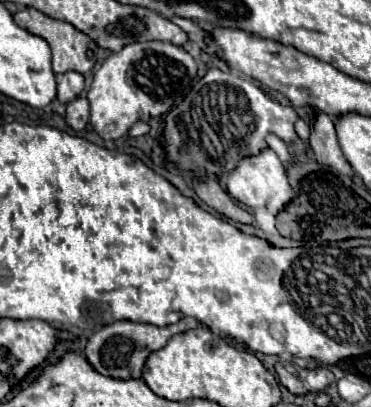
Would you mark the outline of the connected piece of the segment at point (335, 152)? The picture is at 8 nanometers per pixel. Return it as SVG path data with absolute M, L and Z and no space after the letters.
M314 111L314 113L316 113L316 119L310 125L310 129L312 129L310 147L316 155L316 161L320 161L320 165L328 165L330 169L336 169L342 175L354 177L354 169L350 167L350 163L346 161L346 157L338 145L338 137L336 137L332 119L318 111Z

